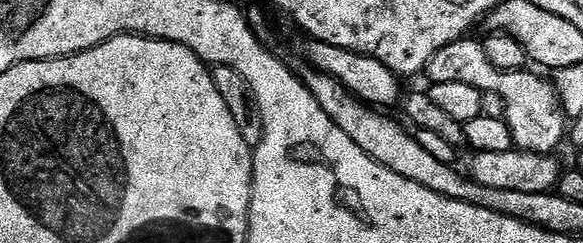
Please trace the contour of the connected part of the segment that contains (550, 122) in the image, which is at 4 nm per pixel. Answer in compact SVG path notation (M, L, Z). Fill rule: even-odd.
M466 37L455 41L451 45L447 45L443 49L439 49L439 53L435 53L432 66L437 67L436 78L442 83L447 81L463 81L463 85L471 85L475 89L479 89L482 93L489 91L493 95L498 95L505 102L505 112L503 118L511 129L511 137L513 138L513 146L519 151L530 151L531 153L539 153L540 155L553 155L556 147L567 139L567 116L565 109L561 105L561 98L557 95L556 86L552 82L549 83L545 79L540 79L537 75L532 75L529 69L524 71L500 71L495 69L495 65L491 65L491 61L487 61L487 53L485 52L484 42L473 40L473 37Z

